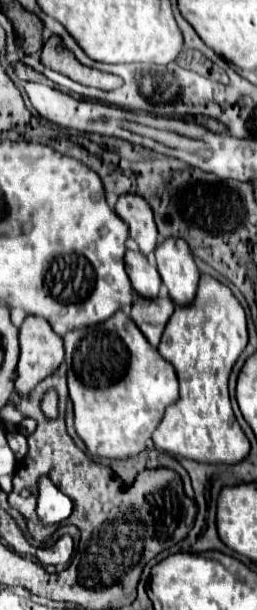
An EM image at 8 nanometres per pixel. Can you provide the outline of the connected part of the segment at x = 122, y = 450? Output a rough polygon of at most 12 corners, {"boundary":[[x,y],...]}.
{"boundary":[[125,312],[67,332],[75,432],[137,456],[179,398]]}

